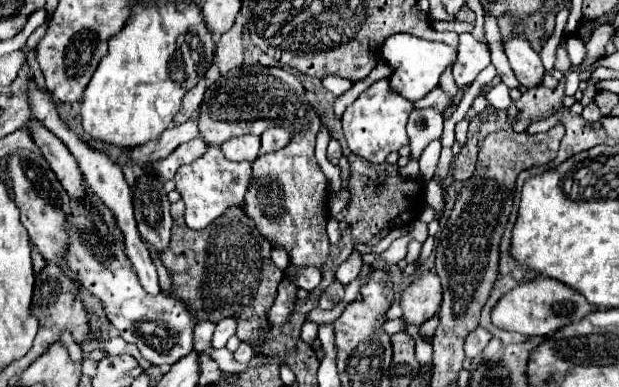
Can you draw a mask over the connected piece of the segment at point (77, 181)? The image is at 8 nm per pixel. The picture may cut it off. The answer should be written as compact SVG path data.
M30 118L26 126L32 126L32 140L40 148L42 156L52 166L56 178L60 178L60 184L70 194L72 200L84 198L84 176L76 164L76 158L72 158L70 150L56 138L44 124L40 124L36 118Z

